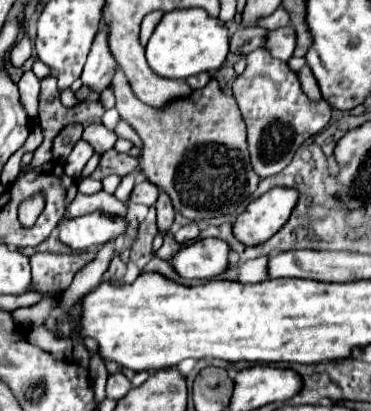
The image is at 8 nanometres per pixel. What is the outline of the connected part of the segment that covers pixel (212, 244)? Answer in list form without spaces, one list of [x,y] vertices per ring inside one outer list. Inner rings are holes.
[[[201,238],[175,254],[173,266],[187,280],[209,280],[227,270],[229,246],[221,238]]]

